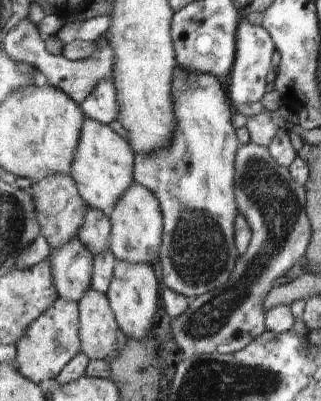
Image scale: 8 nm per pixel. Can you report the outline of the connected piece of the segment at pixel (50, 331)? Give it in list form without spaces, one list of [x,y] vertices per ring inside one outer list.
[[[58,298],[46,312],[26,329],[22,339],[16,343],[16,367],[30,381],[41,384],[59,377],[66,363],[82,349],[79,336],[79,304]]]

